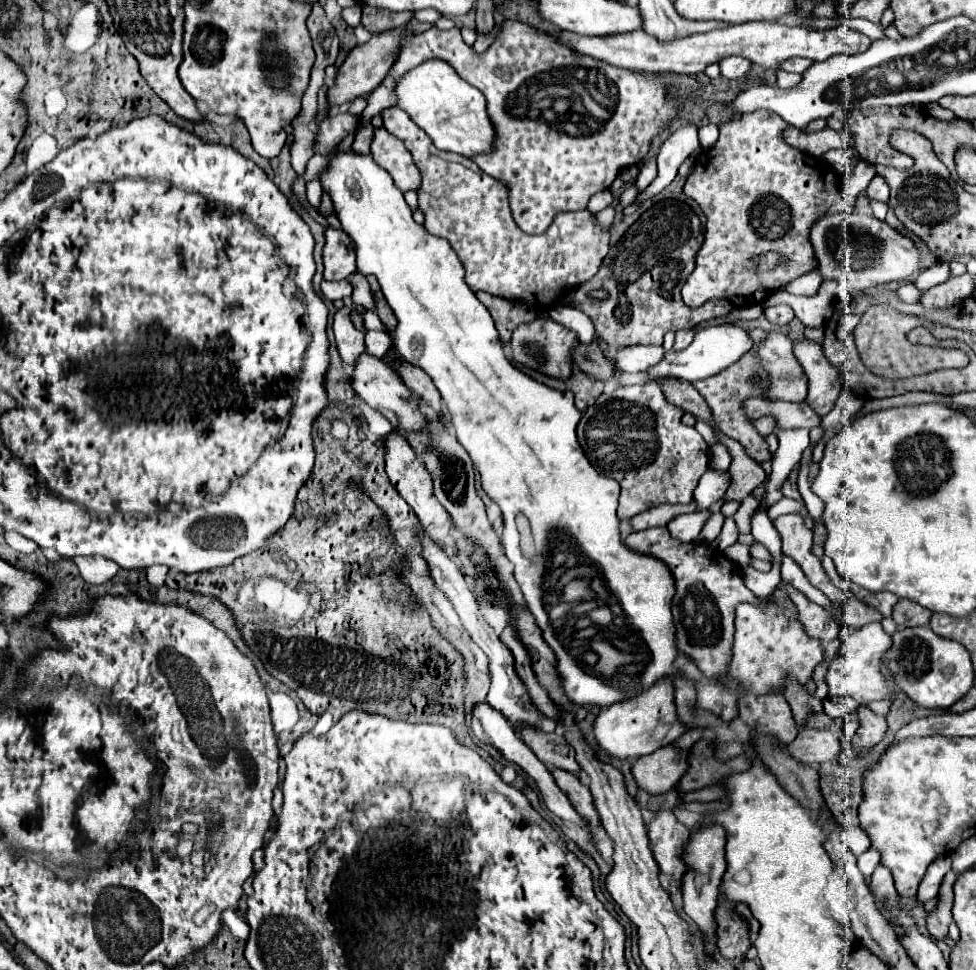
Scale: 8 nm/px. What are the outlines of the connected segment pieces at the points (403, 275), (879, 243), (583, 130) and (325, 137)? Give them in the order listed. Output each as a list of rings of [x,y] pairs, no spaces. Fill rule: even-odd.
[[[333,148],[333,150],[331,150],[331,152],[329,152],[329,164],[327,164],[327,168],[325,168],[325,170],[321,170],[321,174],[319,174],[319,182],[321,182],[321,186],[323,186],[323,192],[325,192],[325,194],[329,194],[329,198],[331,198],[331,202],[333,202],[333,212],[335,212],[335,216],[337,216],[337,218],[339,218],[339,222],[341,222],[341,226],[343,226],[343,230],[345,230],[345,232],[347,232],[347,234],[349,234],[349,236],[351,236],[351,238],[353,238],[353,240],[355,240],[355,246],[356,246],[356,265],[357,265],[357,269],[356,269],[356,270],[361,270],[361,272],[369,272],[369,274],[375,274],[375,276],[377,276],[377,280],[379,280],[379,284],[381,284],[381,290],[383,290],[383,296],[385,296],[385,300],[387,300],[387,304],[389,304],[389,306],[391,306],[391,310],[393,310],[393,312],[395,312],[395,316],[397,316],[397,322],[399,322],[399,324],[397,324],[397,326],[395,326],[395,330],[393,330],[393,346],[395,346],[395,350],[397,350],[397,352],[399,352],[399,354],[403,354],[403,358],[405,358],[405,360],[407,360],[407,362],[411,362],[411,364],[415,364],[415,366],[419,366],[419,368],[423,368],[423,370],[425,370],[425,372],[427,372],[427,374],[429,374],[429,378],[431,378],[431,380],[433,380],[433,384],[435,384],[435,388],[437,388],[437,390],[439,390],[439,392],[441,392],[441,398],[443,398],[443,402],[445,402],[445,406],[447,406],[447,410],[449,410],[449,414],[451,414],[451,422],[453,422],[453,428],[455,428],[455,434],[457,434],[457,440],[459,440],[459,442],[461,442],[461,446],[463,446],[463,448],[465,448],[465,450],[467,450],[467,454],[469,454],[469,456],[471,456],[471,460],[473,460],[473,466],[475,466],[475,470],[477,470],[477,472],[479,472],[479,476],[481,476],[481,486],[483,486],[483,490],[485,490],[485,492],[487,492],[487,496],[489,496],[489,498],[491,498],[491,500],[493,500],[493,502],[497,502],[497,504],[499,504],[499,508],[501,508],[501,512],[503,512],[503,522],[505,522],[505,530],[503,530],[503,550],[505,550],[505,556],[507,556],[507,558],[509,558],[509,560],[511,560],[511,562],[513,562],[513,566],[515,566],[515,570],[513,570],[513,576],[515,576],[515,580],[517,580],[517,584],[519,584],[519,588],[521,588],[521,592],[523,592],[523,596],[525,596],[525,602],[527,602],[527,606],[529,606],[529,610],[531,610],[531,614],[533,614],[533,616],[535,616],[535,622],[537,622],[537,626],[539,626],[539,628],[541,628],[541,632],[543,632],[543,638],[545,638],[545,642],[547,642],[547,644],[549,644],[549,646],[551,646],[551,648],[553,648],[553,652],[555,652],[555,654],[557,654],[557,672],[559,672],[559,674],[561,674],[561,680],[563,680],[563,690],[565,690],[565,694],[567,694],[567,696],[569,696],[569,698],[571,698],[571,700],[573,700],[573,702],[575,702],[575,704],[579,704],[579,706],[593,706],[593,704],[597,704],[597,706],[601,706],[601,708],[605,708],[605,706],[609,706],[609,704],[613,704],[613,702],[619,702],[619,700],[625,700],[625,698],[631,698],[631,696],[635,696],[635,694],[639,694],[639,692],[643,692],[643,690],[647,690],[647,688],[649,688],[649,686],[651,686],[651,684],[653,684],[653,682],[657,682],[657,680],[659,680],[659,678],[663,678],[663,676],[671,676],[671,678],[673,678],[673,680],[675,680],[675,702],[677,702],[677,712],[679,712],[679,714],[681,714],[681,720],[683,720],[683,722],[685,722],[685,724],[689,724],[689,726],[693,726],[693,728],[711,728],[711,730],[713,730],[713,738],[721,738],[721,754],[725,754],[725,742],[729,742],[729,754],[733,754],[733,750],[737,750],[737,746],[733,746],[733,738],[737,738],[737,736],[735,736],[735,734],[733,734],[733,732],[731,732],[731,730],[729,730],[729,724],[727,724],[727,722],[721,722],[721,720],[719,720],[719,718],[713,718],[713,714],[705,714],[705,712],[697,712],[697,710],[695,710],[695,706],[693,706],[693,702],[695,702],[695,688],[693,688],[693,684],[691,684],[691,680],[685,680],[685,678],[683,678],[683,676],[681,676],[681,672],[679,672],[679,668],[677,668],[677,666],[675,666],[675,664],[673,664],[673,662],[675,662],[675,656],[677,656],[677,654],[679,654],[679,650],[675,650],[675,642],[673,642],[673,620],[671,620],[671,598],[673,598],[673,594],[675,594],[675,586],[673,586],[673,580],[671,580],[671,574],[669,574],[669,568],[667,568],[667,566],[665,566],[665,564],[663,564],[663,562],[657,562],[657,558],[655,558],[655,560],[653,560],[653,558],[647,558],[647,556],[643,556],[643,554],[637,554],[637,552],[633,552],[633,550],[629,550],[629,548],[627,548],[627,546],[625,546],[625,544],[623,544],[623,540],[621,540],[621,536],[619,536],[619,518],[617,518],[617,498],[619,498],[619,486],[617,486],[617,482],[615,482],[615,480],[611,480],[611,478],[607,478],[607,476],[603,476],[603,474],[599,474],[599,472],[597,472],[597,470],[595,470],[595,468],[593,468],[593,466],[591,466],[591,462],[589,462],[589,460],[587,460],[587,458],[585,458],[585,454],[583,454],[583,450],[581,450],[581,446],[579,446],[579,442],[577,442],[577,434],[575,434],[575,430],[577,430],[577,424],[579,424],[579,420],[581,420],[581,410],[577,410],[577,406],[575,406],[575,402],[573,402],[573,394],[571,394],[571,392],[569,392],[569,390],[565,390],[565,392],[561,392],[561,390],[555,390],[555,388],[551,388],[551,386],[545,386],[545,384],[541,384],[541,382],[537,382],[537,380],[533,380],[533,378],[531,378],[531,376],[527,376],[527,374],[525,374],[525,372],[521,372],[521,370],[517,370],[517,368],[515,368],[515,366],[513,366],[513,364],[511,364],[511,362],[509,362],[509,360],[507,360],[507,358],[505,358],[505,354],[503,354],[503,346],[501,346],[501,342],[499,342],[499,334],[497,334],[497,330],[495,330],[495,326],[493,326],[493,320],[491,320],[491,316],[489,316],[489,312],[487,312],[487,308],[485,308],[485,306],[483,306],[483,304],[481,304],[481,302],[479,302],[479,300],[477,300],[477,296],[475,296],[475,292],[473,292],[473,290],[471,290],[471,288],[469,288],[469,286],[467,286],[467,284],[465,284],[465,280],[463,280],[463,276],[465,276],[465,270],[463,270],[463,264],[461,264],[461,262],[459,262],[459,258],[457,258],[457,254],[455,254],[455,250],[453,250],[453,248],[451,248],[451,244],[449,244],[449,242],[447,242],[447,240],[443,240],[443,238],[435,238],[435,236],[431,236],[431,234],[429,234],[429,232],[427,232],[427,230],[423,230],[423,226],[419,226],[419,224],[417,224],[417,222],[415,222],[415,220],[413,220],[413,216],[411,216],[411,208],[409,208],[409,206],[407,206],[407,202],[405,202],[405,198],[403,198],[403,192],[401,192],[401,190],[399,190],[399,188],[397,188],[397,186],[395,186],[395,184],[393,184],[393,178],[389,178],[389,174],[385,174],[385,170],[383,170],[383,168],[381,168],[381,166],[379,166],[379,164],[375,164],[375,160],[373,160],[373,156],[371,156],[371,154],[357,154],[357,152],[353,152],[353,150],[347,150],[347,152],[341,152],[341,150],[339,150],[339,148]],[[517,512],[523,512],[523,514],[525,514],[525,516],[527,516],[527,518],[529,518],[529,524],[531,524],[531,534],[533,534],[533,540],[535,540],[535,558],[533,558],[533,560],[531,560],[531,558],[527,558],[527,556],[523,556],[523,552],[521,552],[521,546],[519,546],[519,532],[517,532],[517,526],[515,526],[515,516],[517,516]],[[565,538],[573,538],[573,540],[575,540],[575,542],[577,542],[577,544],[579,544],[579,546],[581,546],[581,548],[583,548],[583,552],[585,552],[585,554],[587,554],[587,556],[589,556],[589,558],[591,558],[591,560],[593,560],[593,562],[597,562],[597,564],[599,564],[599,570],[601,570],[601,576],[603,576],[603,582],[605,582],[605,584],[607,584],[607,588],[609,588],[609,590],[610,590],[610,591],[611,591],[611,592],[612,592],[612,593],[613,593],[613,594],[614,594],[614,595],[615,595],[615,596],[616,596],[616,598],[617,598],[617,600],[619,600],[619,606],[621,606],[621,608],[623,608],[623,612],[625,612],[625,620],[627,620],[627,624],[629,624],[629,626],[631,626],[631,628],[633,628],[633,632],[635,632],[635,634],[637,634],[637,636],[639,636],[639,640],[641,640],[641,644],[627,644],[627,646],[621,646],[621,652],[625,652],[625,654],[621,654],[621,662],[619,662],[619,664],[617,664],[617,666],[615,666],[615,668],[611,668],[611,674],[607,674],[607,672],[605,672],[605,670],[607,670],[607,668],[609,668],[609,666],[605,666],[605,668],[603,668],[603,666],[599,666],[599,662],[603,662],[603,660],[605,660],[605,658],[603,658],[603,656],[601,656],[601,654],[589,654],[589,664],[585,664],[585,660],[581,660],[581,658],[575,658],[575,656],[573,656],[573,654],[569,654],[569,652],[567,652],[567,650],[565,650],[565,648],[563,648],[563,646],[561,646],[561,642],[559,642],[559,640],[557,640],[557,636],[555,636],[555,632],[553,632],[553,628],[551,628],[551,624],[549,624],[549,616],[547,616],[547,612],[545,612],[545,610],[543,610],[543,602],[541,602],[541,582],[543,582],[543,566],[545,566],[545,564],[547,564],[547,562],[549,562],[549,556],[551,556],[551,554],[549,554],[549,550],[551,550],[551,546],[553,546],[553,544],[555,544],[555,542],[557,542],[557,540],[565,540]]]
[[[847,212],[827,214],[815,222],[809,240],[815,258],[819,260],[819,274],[823,280],[839,280],[845,284],[849,294],[893,280],[903,280],[907,274],[913,274],[921,268],[919,252],[911,246],[911,240],[875,216]]]
[[[503,20],[501,22],[501,30],[499,30],[499,36],[495,38],[495,42],[487,48],[485,54],[475,54],[471,46],[465,46],[463,38],[461,38],[461,32],[459,28],[451,28],[451,30],[439,30],[435,26],[431,26],[427,32],[421,32],[413,38],[413,42],[407,42],[403,48],[401,48],[401,54],[397,58],[397,62],[393,64],[393,70],[391,74],[405,74],[409,72],[413,66],[429,60],[429,58],[441,58],[445,62],[449,62],[457,74],[461,78],[465,78],[467,82],[471,82],[471,86],[479,88],[483,92],[483,96],[487,98],[487,114],[489,114],[489,120],[493,124],[493,130],[495,130],[495,140],[493,140],[493,150],[487,152],[487,154],[475,154],[471,156],[471,160],[483,170],[487,172],[489,176],[505,182],[509,186],[509,202],[511,202],[511,210],[513,210],[513,218],[517,222],[517,226],[527,232],[527,234],[543,234],[543,230],[547,230],[547,226],[551,224],[551,220],[559,214],[559,212],[569,212],[569,210],[583,210],[587,208],[587,202],[593,194],[601,192],[601,190],[607,190],[611,186],[611,182],[617,178],[617,174],[625,168],[625,166],[637,166],[639,162],[643,162],[643,158],[647,156],[649,152],[649,146],[651,146],[651,140],[653,136],[657,136],[663,126],[673,120],[677,116],[677,110],[679,110],[679,104],[681,100],[687,100],[687,98],[693,98],[695,94],[701,94],[701,84],[689,76],[677,76],[677,74],[669,74],[669,76],[663,76],[663,78],[651,78],[651,76],[641,76],[633,70],[625,70],[625,68],[617,68],[617,66],[611,66],[603,60],[587,60],[585,54],[579,54],[575,50],[569,50],[569,48],[563,48],[559,42],[555,42],[555,38],[551,38],[547,32],[541,32],[525,22],[519,22],[519,20]],[[667,86],[675,86],[677,92],[675,94],[669,94],[667,92]]]
[[[329,114],[319,130],[317,130],[317,136],[315,136],[315,150],[319,154],[325,156],[325,150],[329,150],[329,146],[335,146],[339,144],[347,134],[353,134],[355,128],[357,128],[357,122],[359,122],[359,116],[357,114]]]

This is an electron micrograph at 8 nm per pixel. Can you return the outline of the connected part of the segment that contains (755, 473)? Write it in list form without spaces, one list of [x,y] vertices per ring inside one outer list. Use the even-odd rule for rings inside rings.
[[[713,432],[713,436],[719,444],[727,446],[729,454],[733,456],[733,462],[729,466],[731,486],[723,500],[739,500],[741,502],[743,498],[747,498],[751,494],[753,488],[757,488],[761,482],[765,482],[767,474],[759,462],[755,462],[753,458],[749,458],[749,454],[745,454],[745,448],[741,444],[727,438],[723,432],[721,434]]]

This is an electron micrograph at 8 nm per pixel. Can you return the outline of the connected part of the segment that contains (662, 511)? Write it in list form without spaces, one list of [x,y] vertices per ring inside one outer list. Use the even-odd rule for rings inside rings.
[[[691,502],[687,506],[661,504],[657,508],[651,508],[643,514],[637,514],[635,518],[631,518],[631,524],[633,524],[633,530],[643,530],[649,526],[667,526],[669,520],[673,520],[679,514],[687,514],[687,512],[695,512],[695,502]]]

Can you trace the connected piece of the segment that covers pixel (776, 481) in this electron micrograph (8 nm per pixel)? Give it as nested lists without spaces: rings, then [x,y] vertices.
[[[779,426],[773,428],[773,434],[777,436],[778,448],[772,458],[771,480],[767,484],[765,504],[759,506],[759,510],[767,510],[771,504],[781,500],[781,484],[793,470],[793,466],[799,464],[803,450],[809,446],[809,430],[783,430]]]

